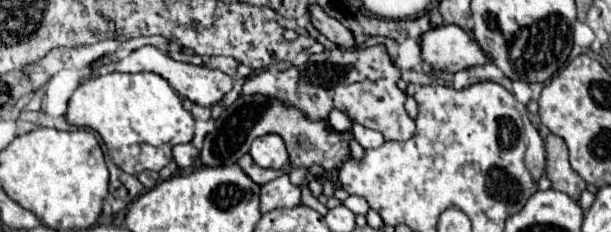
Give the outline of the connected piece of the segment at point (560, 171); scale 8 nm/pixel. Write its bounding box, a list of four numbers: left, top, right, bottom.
[547,135,587,201]

